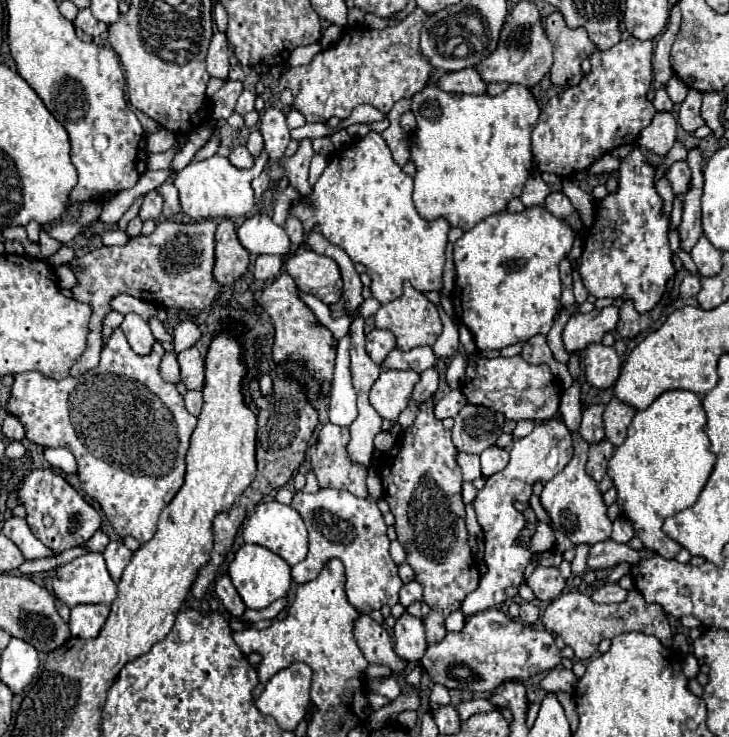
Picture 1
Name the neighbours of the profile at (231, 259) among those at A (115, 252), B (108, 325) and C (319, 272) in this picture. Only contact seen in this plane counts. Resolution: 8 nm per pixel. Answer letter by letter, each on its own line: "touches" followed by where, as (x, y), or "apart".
A: touches (213, 258)
B: apart
C: apart

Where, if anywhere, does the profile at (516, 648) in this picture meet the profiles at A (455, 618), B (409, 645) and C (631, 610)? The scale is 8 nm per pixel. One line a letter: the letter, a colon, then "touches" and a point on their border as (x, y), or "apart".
A: touches (460, 629)
B: touches (424, 653)
C: touches (547, 630)

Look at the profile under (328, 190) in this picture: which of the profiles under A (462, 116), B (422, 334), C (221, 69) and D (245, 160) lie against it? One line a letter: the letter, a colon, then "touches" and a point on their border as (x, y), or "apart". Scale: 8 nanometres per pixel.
A: touches (419, 213)
B: touches (402, 291)
C: apart
D: apart

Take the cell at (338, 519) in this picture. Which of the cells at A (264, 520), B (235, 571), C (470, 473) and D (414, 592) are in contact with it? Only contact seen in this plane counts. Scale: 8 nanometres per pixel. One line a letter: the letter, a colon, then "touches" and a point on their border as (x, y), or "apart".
A: touches (307, 533)
B: touches (291, 576)
C: apart
D: touches (398, 592)

